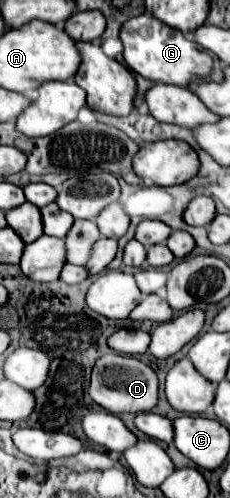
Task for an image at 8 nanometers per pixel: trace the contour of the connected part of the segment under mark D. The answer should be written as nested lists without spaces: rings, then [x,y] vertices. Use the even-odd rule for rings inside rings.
[[[104,355],[96,361],[90,379],[90,397],[104,407],[106,411],[120,415],[120,413],[144,413],[152,411],[158,403],[158,377],[152,367],[142,363],[130,355]]]

